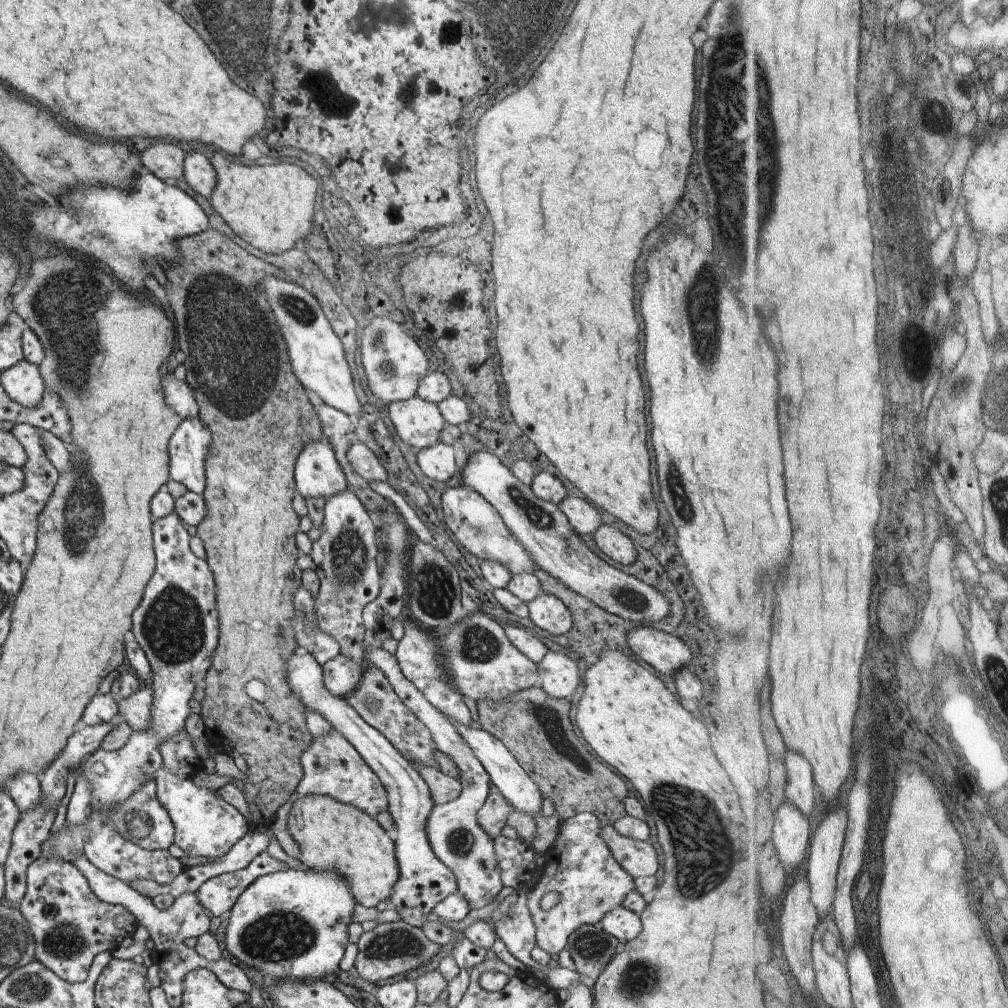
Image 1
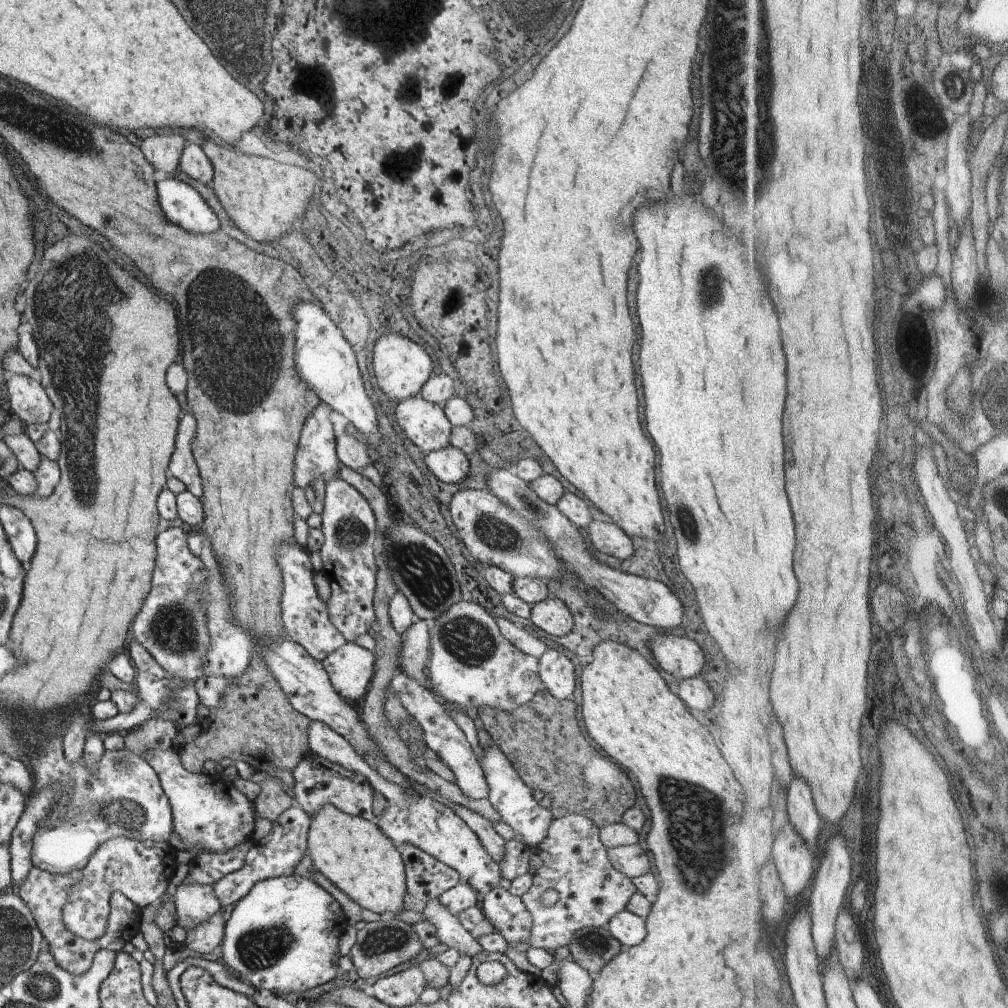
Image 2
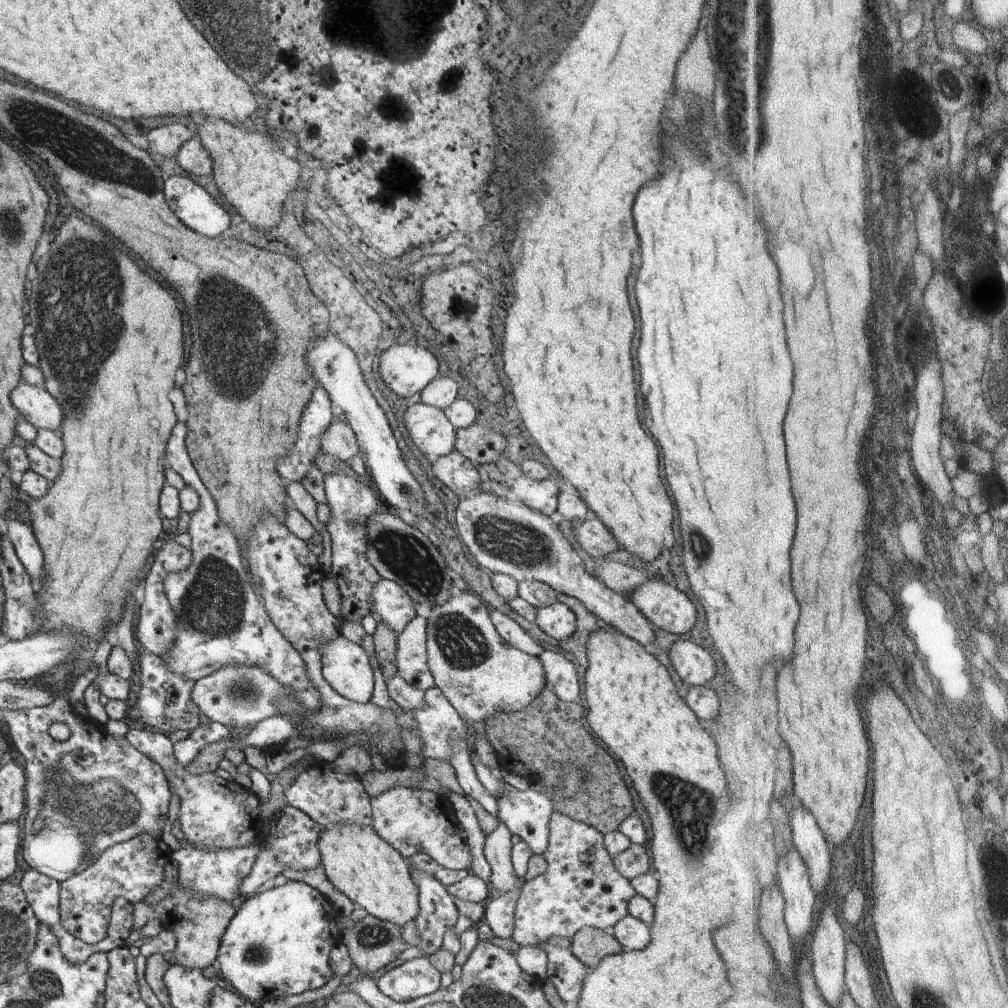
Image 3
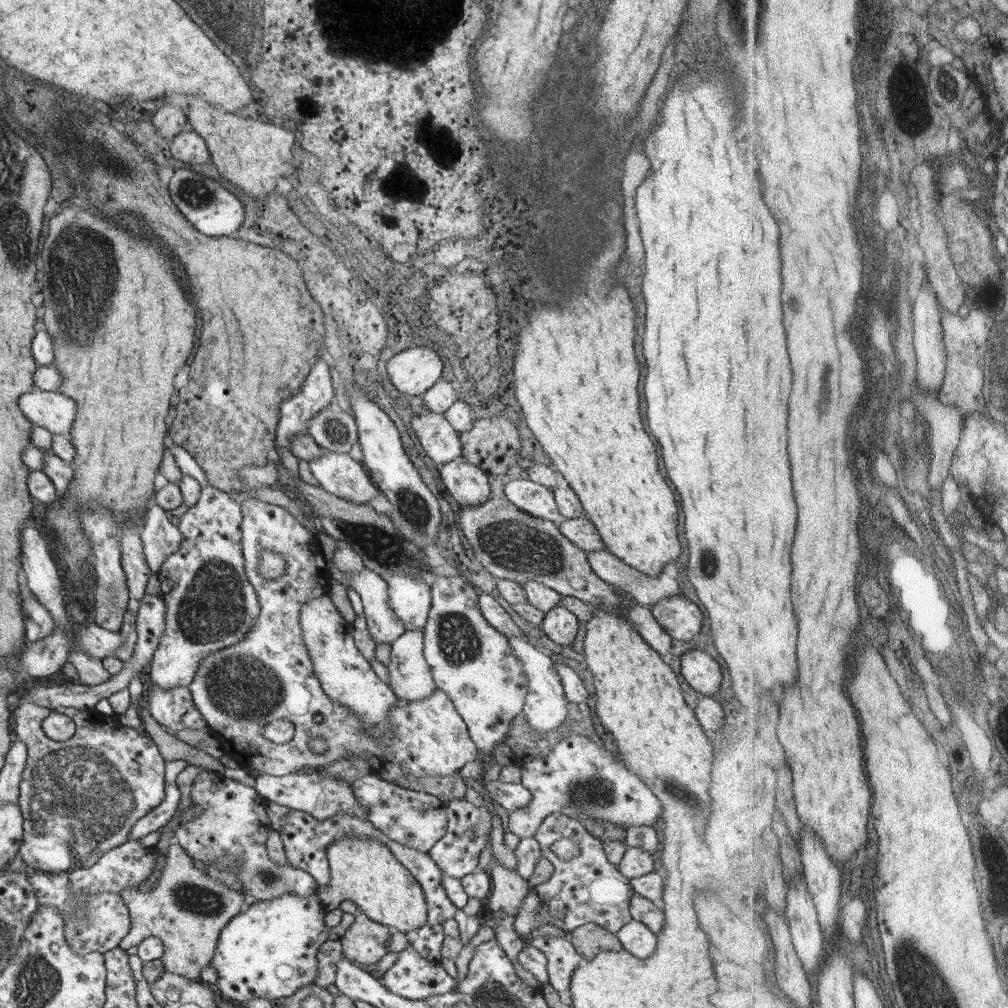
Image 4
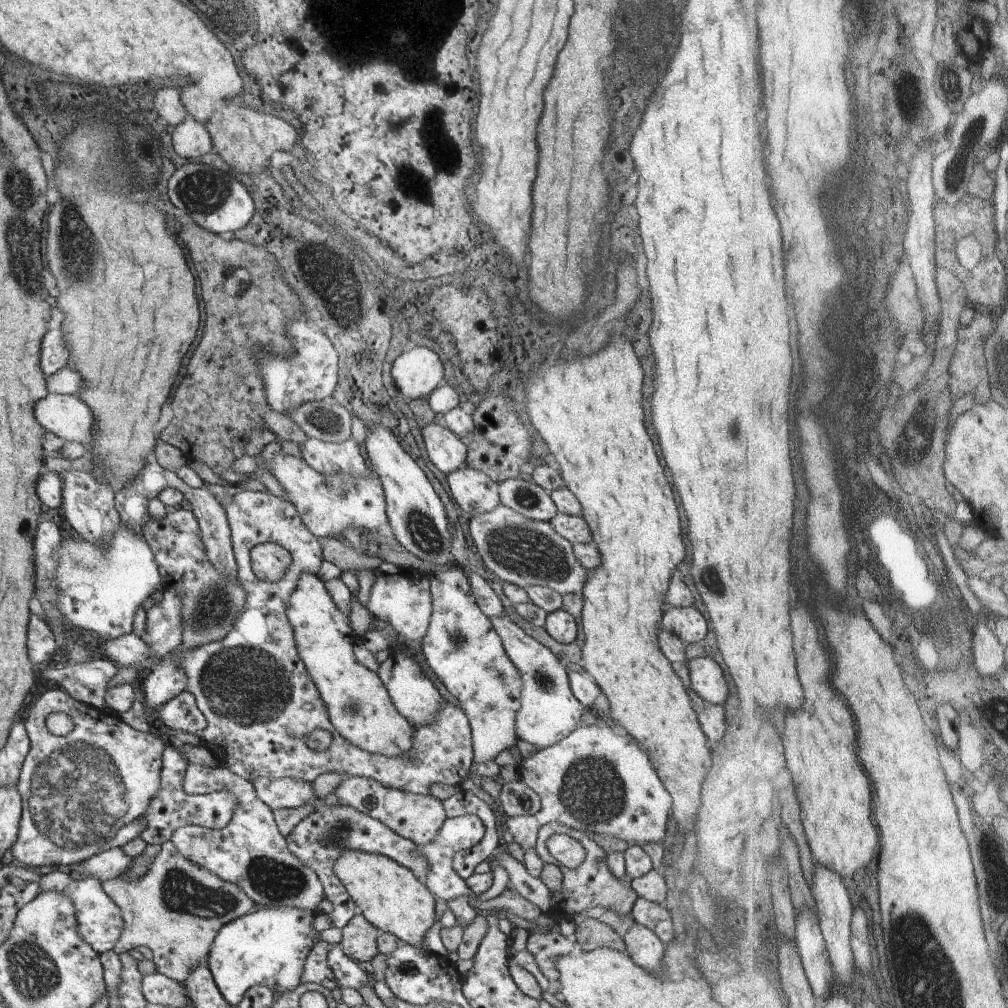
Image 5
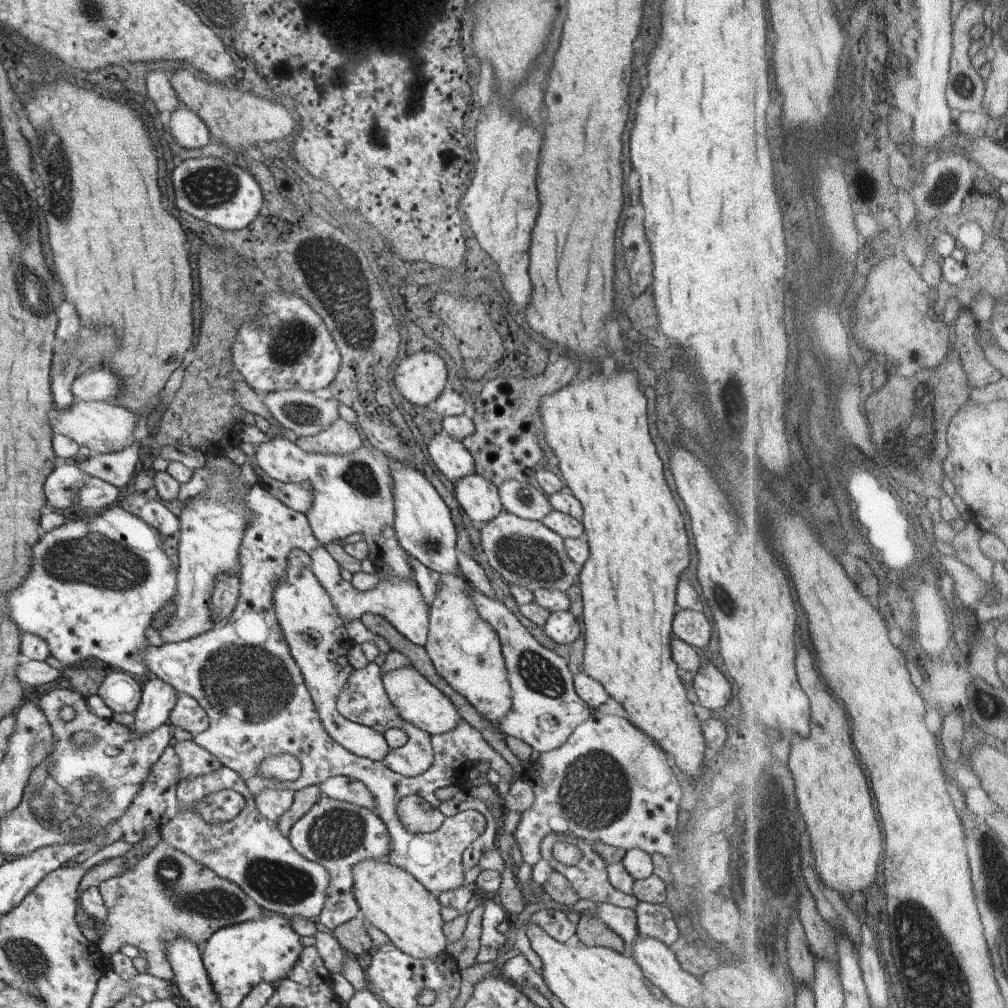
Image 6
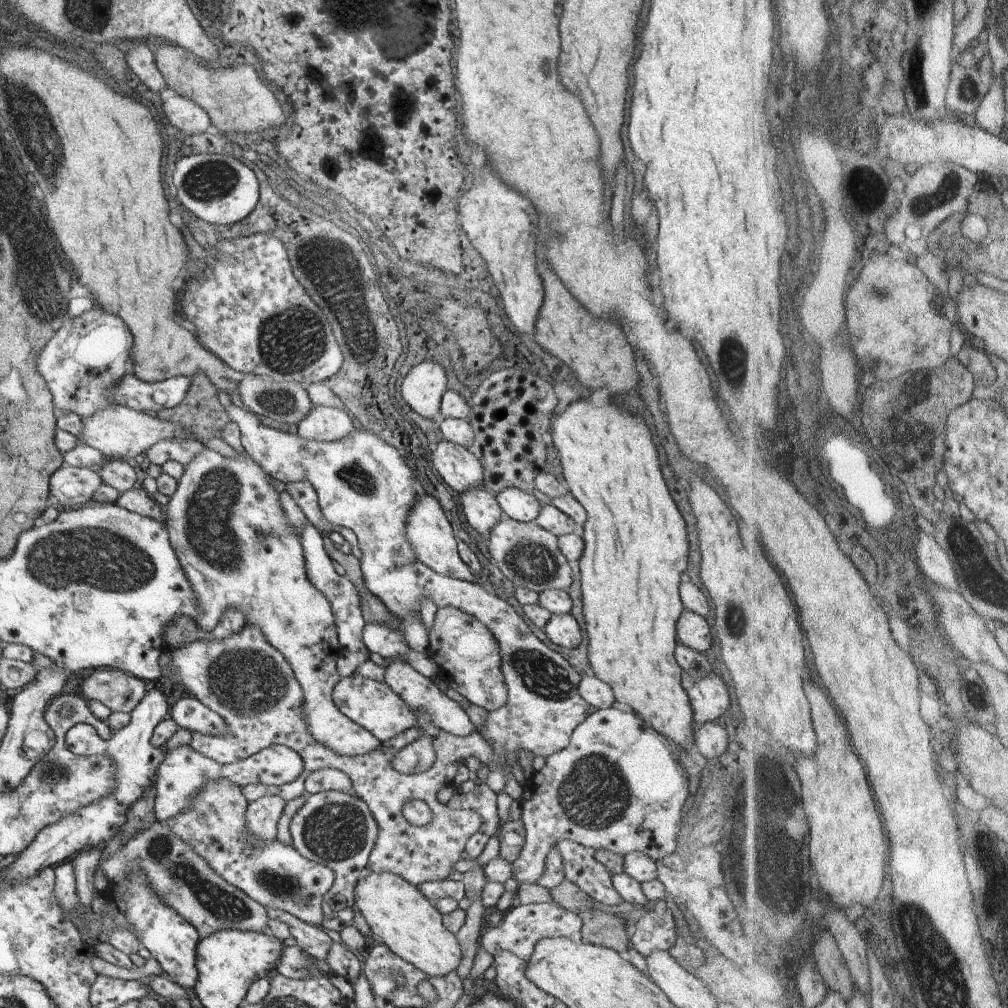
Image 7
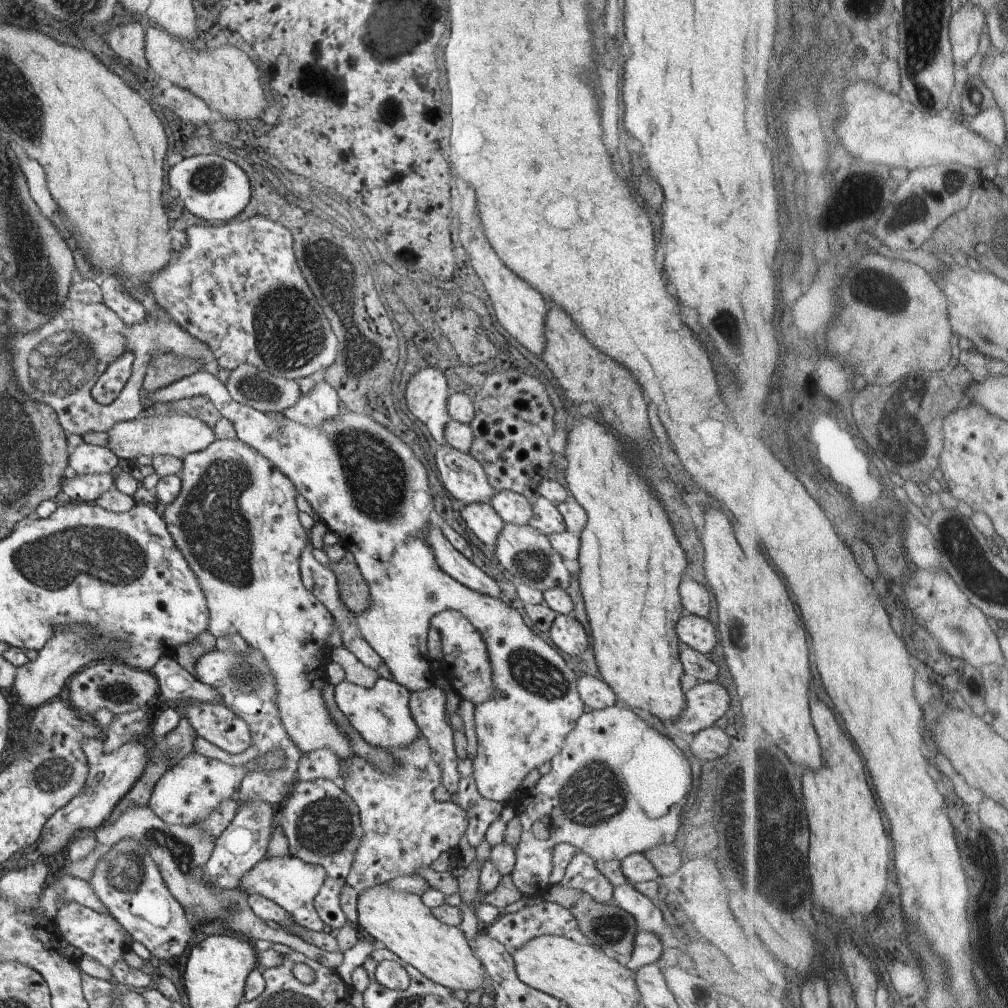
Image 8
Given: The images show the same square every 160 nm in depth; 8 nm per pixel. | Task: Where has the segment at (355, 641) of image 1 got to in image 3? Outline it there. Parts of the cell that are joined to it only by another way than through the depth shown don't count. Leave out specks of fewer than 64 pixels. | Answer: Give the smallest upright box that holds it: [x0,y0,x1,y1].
[324,473,381,623]

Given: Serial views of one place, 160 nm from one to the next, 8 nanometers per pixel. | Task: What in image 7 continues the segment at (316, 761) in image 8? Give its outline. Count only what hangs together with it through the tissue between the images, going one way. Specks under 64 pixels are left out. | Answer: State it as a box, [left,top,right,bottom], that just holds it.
[304,768,356,796]

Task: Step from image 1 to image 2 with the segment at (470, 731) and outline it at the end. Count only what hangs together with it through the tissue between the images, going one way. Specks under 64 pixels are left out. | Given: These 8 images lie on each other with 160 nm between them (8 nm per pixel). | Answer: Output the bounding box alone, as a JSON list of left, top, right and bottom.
[479,744,554,849]

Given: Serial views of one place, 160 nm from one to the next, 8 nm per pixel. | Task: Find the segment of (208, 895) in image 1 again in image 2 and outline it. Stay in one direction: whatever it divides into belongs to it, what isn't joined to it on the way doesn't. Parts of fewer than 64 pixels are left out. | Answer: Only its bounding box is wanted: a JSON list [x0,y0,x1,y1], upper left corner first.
[213,803,311,906]

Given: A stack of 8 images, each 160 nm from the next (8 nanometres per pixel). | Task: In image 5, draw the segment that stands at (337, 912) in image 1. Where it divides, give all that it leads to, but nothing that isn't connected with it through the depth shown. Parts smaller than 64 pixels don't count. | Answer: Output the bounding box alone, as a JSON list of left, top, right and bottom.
[206,906,320,1004]

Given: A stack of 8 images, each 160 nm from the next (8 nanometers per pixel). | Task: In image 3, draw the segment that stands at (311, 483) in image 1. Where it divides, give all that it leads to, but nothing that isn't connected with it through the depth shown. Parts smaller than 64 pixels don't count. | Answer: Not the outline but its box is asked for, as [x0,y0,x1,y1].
[276,383,333,482]

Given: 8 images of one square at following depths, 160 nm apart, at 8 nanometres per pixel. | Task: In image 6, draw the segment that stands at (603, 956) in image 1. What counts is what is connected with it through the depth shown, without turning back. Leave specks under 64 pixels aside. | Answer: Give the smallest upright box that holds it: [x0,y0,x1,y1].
[576,915,625,954]

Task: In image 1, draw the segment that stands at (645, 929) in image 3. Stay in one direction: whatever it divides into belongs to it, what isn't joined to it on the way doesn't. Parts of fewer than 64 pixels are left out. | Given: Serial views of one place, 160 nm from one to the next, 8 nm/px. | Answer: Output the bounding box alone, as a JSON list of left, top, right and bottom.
[599,905,642,945]

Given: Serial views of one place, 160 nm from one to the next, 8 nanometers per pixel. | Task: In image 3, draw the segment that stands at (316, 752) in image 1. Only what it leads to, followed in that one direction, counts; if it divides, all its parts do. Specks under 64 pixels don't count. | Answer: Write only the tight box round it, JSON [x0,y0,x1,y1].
[284,759,372,827]

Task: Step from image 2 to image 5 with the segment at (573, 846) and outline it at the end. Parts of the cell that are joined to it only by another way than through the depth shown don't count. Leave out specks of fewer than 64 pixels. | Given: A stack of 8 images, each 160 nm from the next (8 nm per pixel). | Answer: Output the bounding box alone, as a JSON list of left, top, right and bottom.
[534,821,639,919]

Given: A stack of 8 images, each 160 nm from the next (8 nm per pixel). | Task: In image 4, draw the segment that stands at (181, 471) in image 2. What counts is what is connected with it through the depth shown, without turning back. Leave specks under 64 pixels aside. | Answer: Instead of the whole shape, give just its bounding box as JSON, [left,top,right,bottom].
[147,441,260,690]

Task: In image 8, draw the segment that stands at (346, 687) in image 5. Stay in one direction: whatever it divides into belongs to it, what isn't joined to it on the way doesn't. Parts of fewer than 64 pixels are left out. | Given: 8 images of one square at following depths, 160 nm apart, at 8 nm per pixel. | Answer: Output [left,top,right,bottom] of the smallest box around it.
[163,439,352,760]

